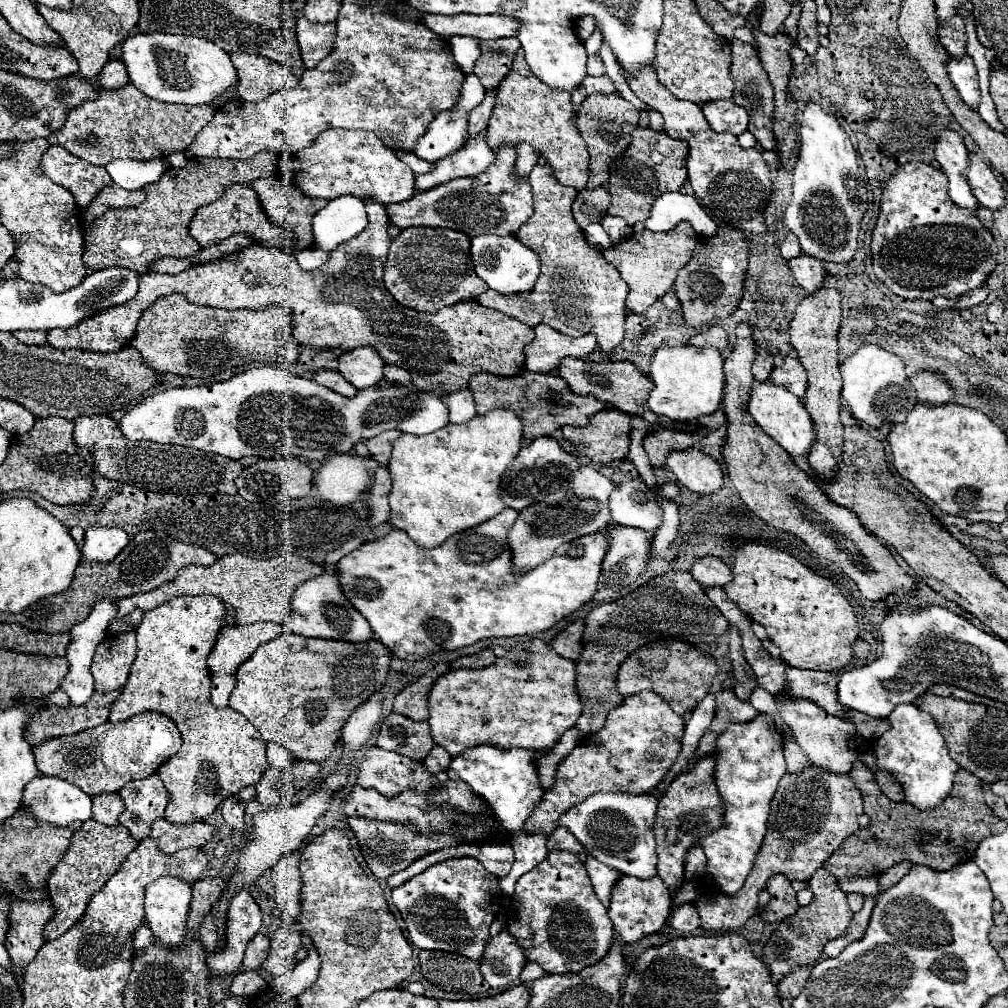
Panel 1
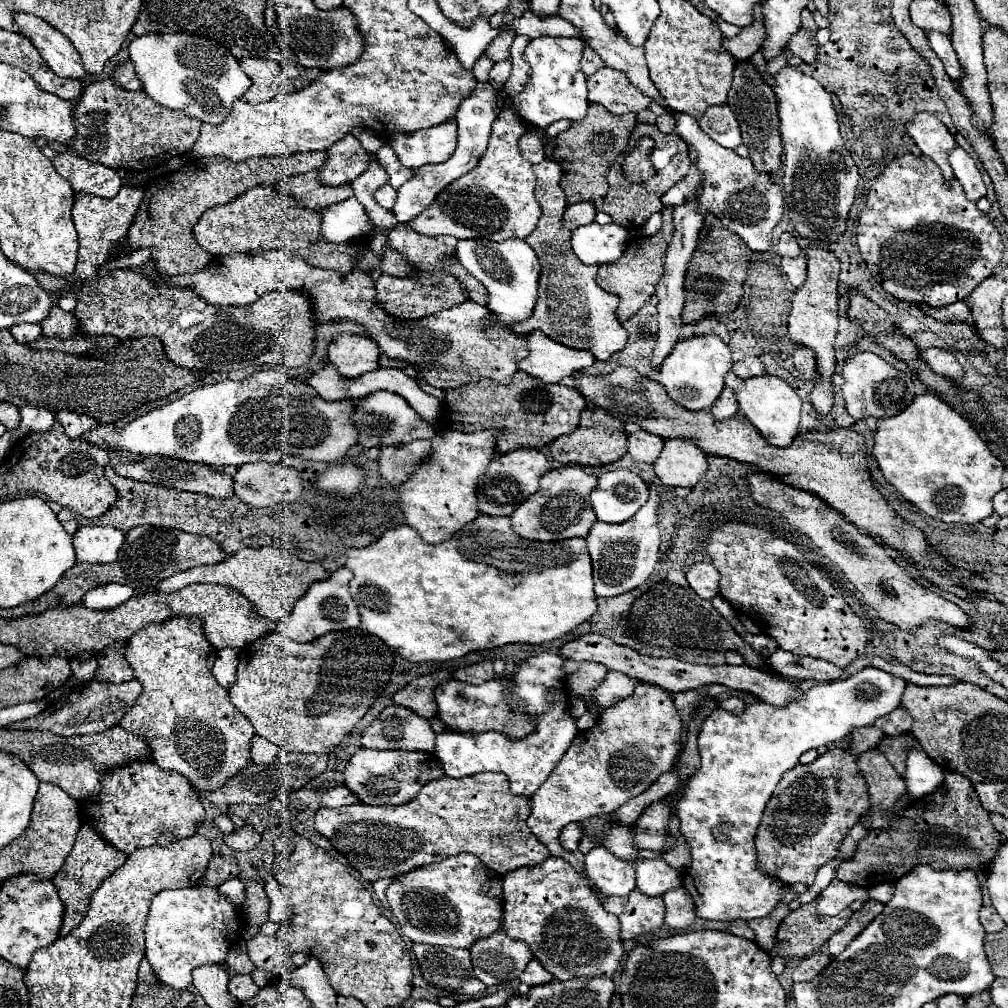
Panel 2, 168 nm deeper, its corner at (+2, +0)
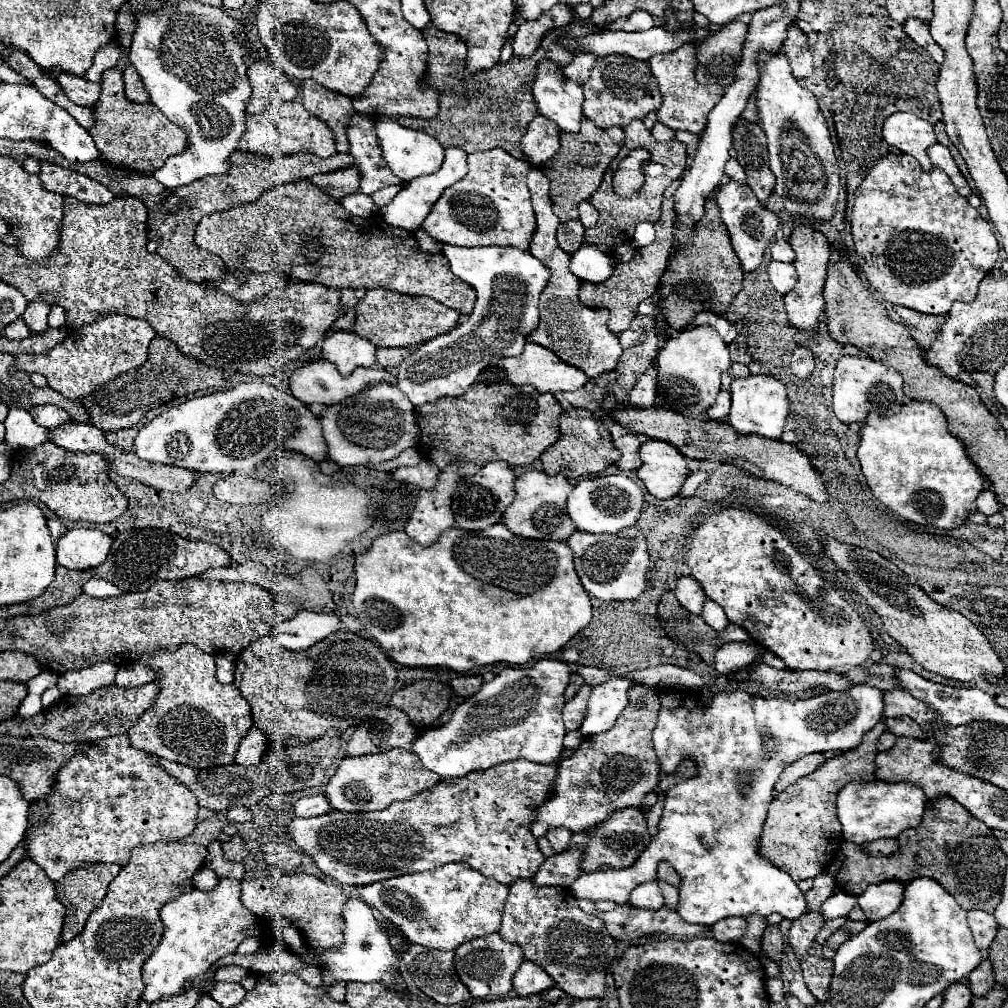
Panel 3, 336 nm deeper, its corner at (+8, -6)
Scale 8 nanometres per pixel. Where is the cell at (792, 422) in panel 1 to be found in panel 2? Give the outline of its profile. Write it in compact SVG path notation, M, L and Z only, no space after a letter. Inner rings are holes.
M758 375L744 379L744 387L736 393L738 407L744 413L744 417L758 429L758 433L774 447L788 447L792 439L800 433L798 423L800 423L800 407L802 401L796 395L794 387L786 383L784 379L776 375Z

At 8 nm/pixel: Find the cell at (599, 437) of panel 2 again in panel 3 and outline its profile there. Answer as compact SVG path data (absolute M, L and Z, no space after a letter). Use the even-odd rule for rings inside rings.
M586 409L564 411L560 417L560 439L540 455L540 461L546 473L550 475L562 473L568 479L578 479L584 475L598 475L600 471L616 463L618 459L620 459L620 451L614 447L606 423Z

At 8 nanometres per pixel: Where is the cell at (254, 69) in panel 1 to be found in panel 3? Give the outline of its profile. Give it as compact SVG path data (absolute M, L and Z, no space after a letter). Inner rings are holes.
M256 61L248 67L248 81L252 87L252 97L246 105L248 113L262 113L270 105L292 101L298 93L296 85L280 69L264 61Z

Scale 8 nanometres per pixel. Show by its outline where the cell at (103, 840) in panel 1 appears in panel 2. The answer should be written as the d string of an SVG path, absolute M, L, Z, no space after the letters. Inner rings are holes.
M88 825L80 827L72 851L68 853L68 857L66 857L64 865L60 867L60 871L52 877L54 885L58 887L60 899L64 901L64 907L66 907L60 937L68 935L72 929L76 929L82 923L82 919L86 917L92 893L100 887L100 883L104 879L108 879L118 867L122 867L124 861L126 861L126 855L120 853L118 849L114 849L110 843L106 843L92 827L88 827Z

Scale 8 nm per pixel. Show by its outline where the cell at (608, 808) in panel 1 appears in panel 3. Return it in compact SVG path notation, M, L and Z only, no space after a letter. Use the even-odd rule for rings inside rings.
M650 881L650 883L642 883L638 885L630 899L628 899L630 905L638 907L638 909L660 909L664 907L664 899L662 899L662 893L660 893L660 887L658 887L658 881Z

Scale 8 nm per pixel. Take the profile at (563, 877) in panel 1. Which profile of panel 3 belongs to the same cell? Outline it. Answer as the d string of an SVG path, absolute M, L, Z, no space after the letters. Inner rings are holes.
M516 879L510 885L502 925L500 925L500 937L508 943L516 943L522 947L524 957L532 963L538 963L546 969L546 973L554 979L556 987L560 987L566 995L574 999L590 999L590 997L604 997L604 977L608 965L616 959L616 941L608 935L606 925L586 911L582 911L576 903L576 897L570 895L568 887L534 887L532 879Z

